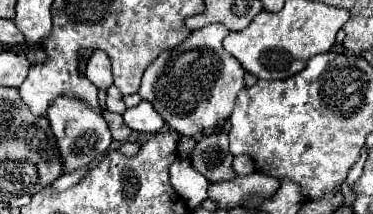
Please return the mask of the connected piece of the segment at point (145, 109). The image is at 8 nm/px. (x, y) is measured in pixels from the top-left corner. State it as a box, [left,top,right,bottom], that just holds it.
[123,101,165,133]

